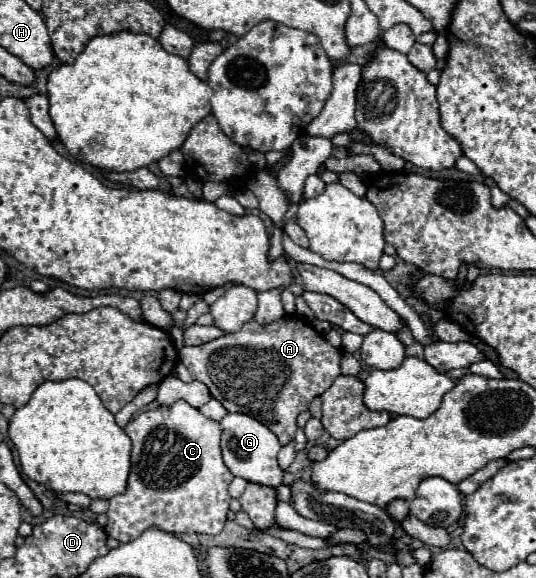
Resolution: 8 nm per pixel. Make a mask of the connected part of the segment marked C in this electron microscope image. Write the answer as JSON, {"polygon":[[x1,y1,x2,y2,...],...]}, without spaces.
{"polygon":[[179,400,167,408,159,406,155,410,141,412,137,418,133,418,127,424,125,434,133,442,131,474,127,482,127,492,113,496,109,500,109,510,107,510,109,520,105,532,119,542,131,542,151,526,163,528,165,532,173,534,185,534,185,532,219,534,227,520,229,502,231,502,227,488,233,480,233,474,229,472,229,468,221,458,221,448,219,448,221,424,203,416,197,408,189,406,187,402]]}

